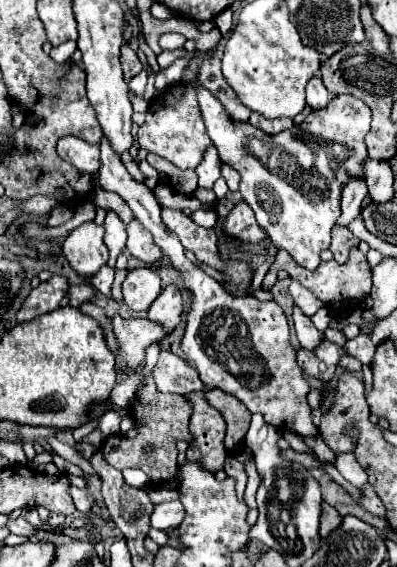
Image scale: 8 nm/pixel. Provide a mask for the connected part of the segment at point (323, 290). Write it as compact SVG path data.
M354 246L350 250L350 256L348 256L348 260L344 264L328 262L328 264L320 264L316 270L306 270L304 266L296 264L286 250L278 250L276 260L274 260L270 272L278 274L280 270L286 270L290 274L290 278L294 278L300 284L304 284L318 300L324 302L326 308L332 310L334 316L338 316L342 312L348 314L352 310L354 302L360 302L360 300L364 300L364 298L370 296L370 264L368 264L366 254L362 254L358 246Z

